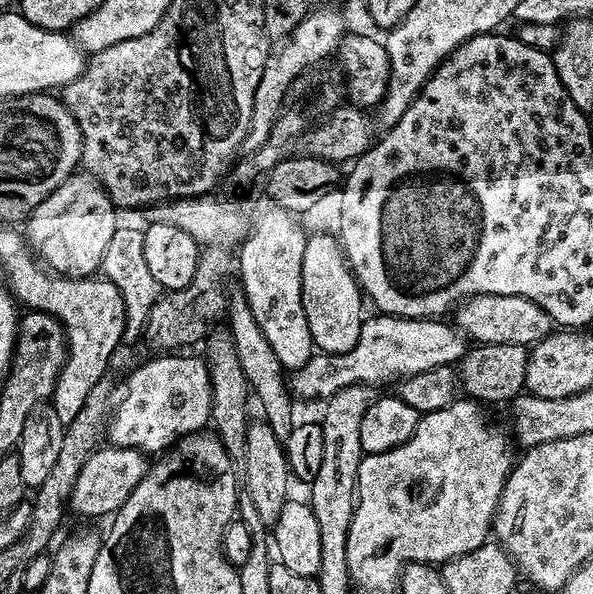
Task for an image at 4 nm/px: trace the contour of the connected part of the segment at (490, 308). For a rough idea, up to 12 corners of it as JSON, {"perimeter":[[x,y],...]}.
{"perimeter":[[467,296],[459,329],[480,344],[540,343],[552,331],[536,302]]}

